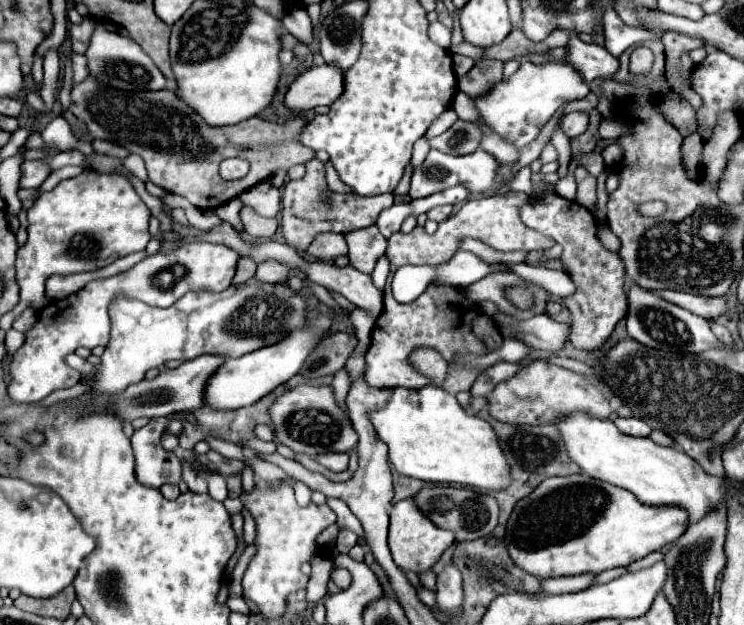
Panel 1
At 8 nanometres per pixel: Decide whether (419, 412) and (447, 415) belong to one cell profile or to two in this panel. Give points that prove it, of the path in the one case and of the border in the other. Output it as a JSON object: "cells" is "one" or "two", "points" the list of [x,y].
{"cells":"one","points":[[431,415]]}

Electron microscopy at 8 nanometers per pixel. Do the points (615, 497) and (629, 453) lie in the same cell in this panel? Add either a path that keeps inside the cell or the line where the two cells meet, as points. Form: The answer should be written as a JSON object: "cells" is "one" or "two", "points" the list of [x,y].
{"cells":"two","points":[[593,478],[603,482],[610,482],[615,486],[620,486],[622,489],[629,490],[630,493],[633,493],[638,498],[638,501],[643,502]]}

